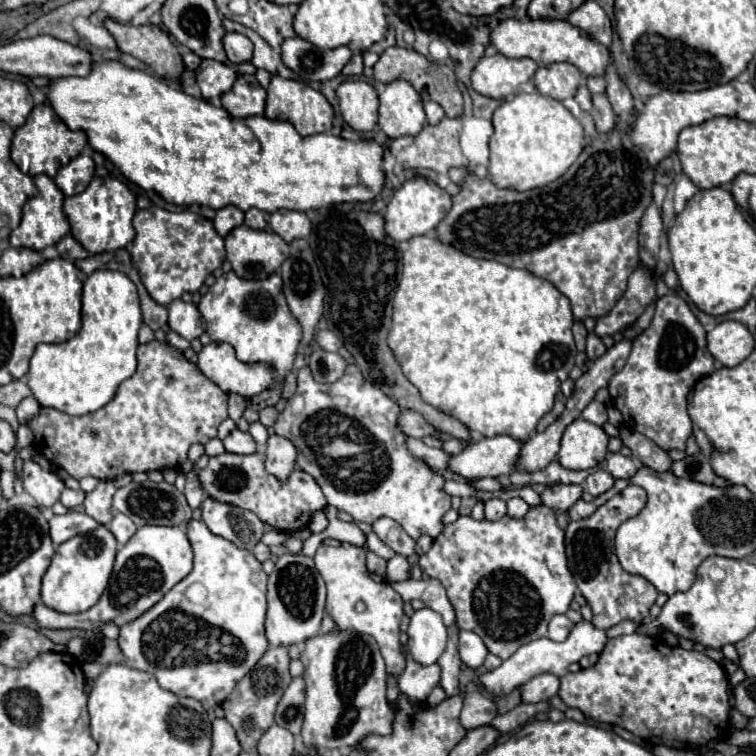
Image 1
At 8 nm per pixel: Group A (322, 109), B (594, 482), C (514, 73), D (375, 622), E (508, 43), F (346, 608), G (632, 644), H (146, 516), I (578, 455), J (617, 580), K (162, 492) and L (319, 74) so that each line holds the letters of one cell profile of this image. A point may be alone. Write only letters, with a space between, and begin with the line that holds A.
A
B
C
D F
E
G
H K
I
J
L

